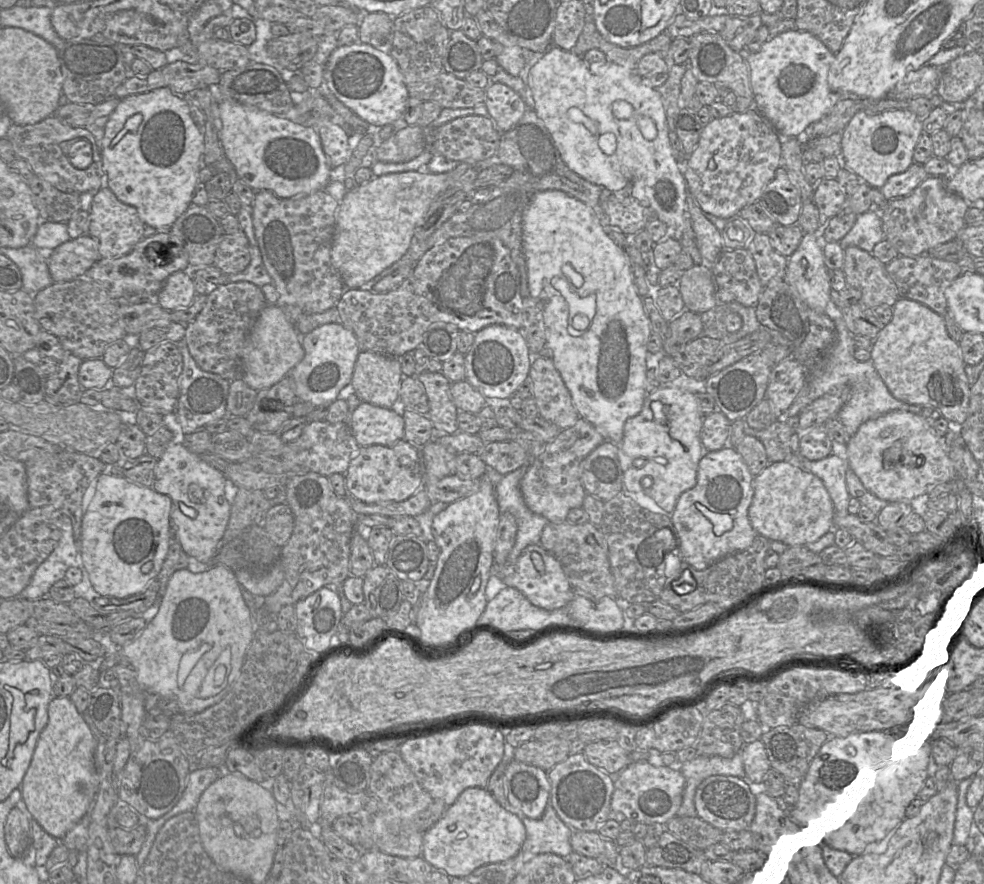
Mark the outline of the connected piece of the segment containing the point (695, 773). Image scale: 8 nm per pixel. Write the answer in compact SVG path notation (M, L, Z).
M742 751L730 758L697 755L694 759L681 764L681 772L685 778L685 788L677 814L695 817L697 816L695 793L704 779L712 775L745 778Z

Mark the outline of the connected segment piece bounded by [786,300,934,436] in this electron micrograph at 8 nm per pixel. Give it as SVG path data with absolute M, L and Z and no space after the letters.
M831 300L825 313L833 321L836 329L836 339L831 346L821 368L807 376L807 382L793 401L786 416L798 416L800 411L816 399L826 395L842 395L848 393L848 398L838 413L838 419L849 435L857 432L858 428L867 420L876 418L895 410L910 411L924 418L928 418L933 408L921 405L910 405L896 399L889 391L884 381L874 367L872 360L860 362L855 359L854 336L849 332L843 319L842 310Z

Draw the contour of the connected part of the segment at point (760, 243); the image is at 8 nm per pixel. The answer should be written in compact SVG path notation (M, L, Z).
M754 233L748 250L755 261L757 273L763 288L779 272L786 271L788 260L775 250L768 234Z

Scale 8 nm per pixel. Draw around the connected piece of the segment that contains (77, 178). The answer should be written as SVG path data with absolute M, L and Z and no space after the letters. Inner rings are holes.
M51 115L36 124L21 126L12 123L6 138L12 144L16 156L27 161L35 175L49 181L59 190L82 194L103 187L105 172L102 164L102 151L94 135L86 127L69 126ZM84 138L88 139L92 145L92 162L86 169L77 169L68 159L68 147L75 140Z

